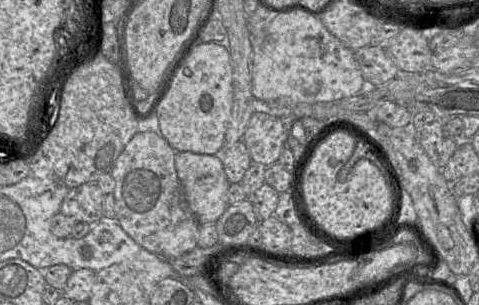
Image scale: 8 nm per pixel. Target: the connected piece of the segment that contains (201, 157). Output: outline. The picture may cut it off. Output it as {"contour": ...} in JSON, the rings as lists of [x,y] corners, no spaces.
{"contour":[[[176,152],[175,167],[189,209],[200,224],[216,224],[229,206],[227,192],[230,182],[217,155]]]}

